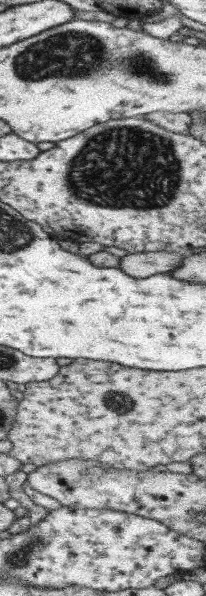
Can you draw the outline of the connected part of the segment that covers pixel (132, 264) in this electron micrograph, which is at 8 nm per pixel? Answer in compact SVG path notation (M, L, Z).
M140 252L126 254L118 263L126 275L142 279L142 277L174 271L182 263L182 259L180 254L174 252Z

